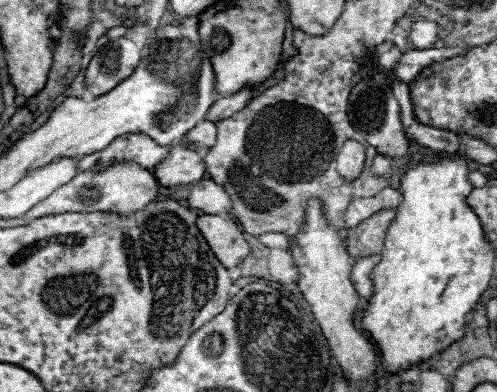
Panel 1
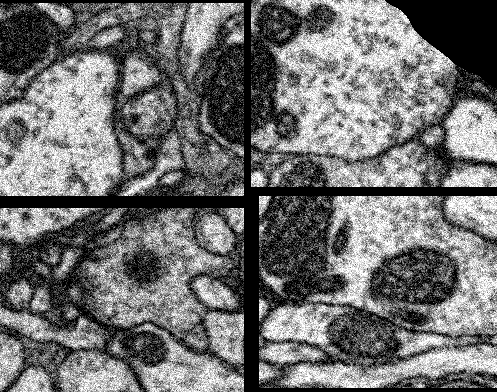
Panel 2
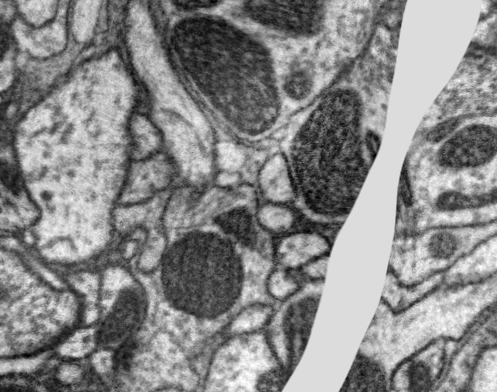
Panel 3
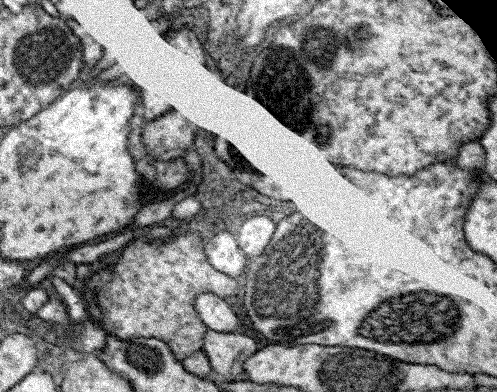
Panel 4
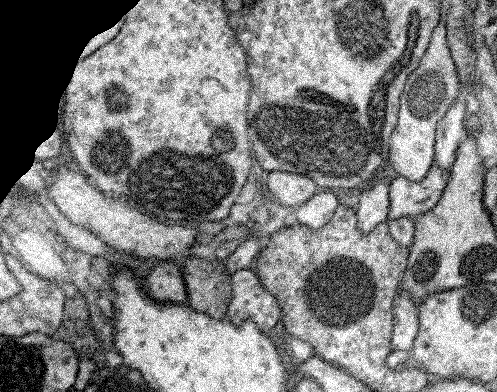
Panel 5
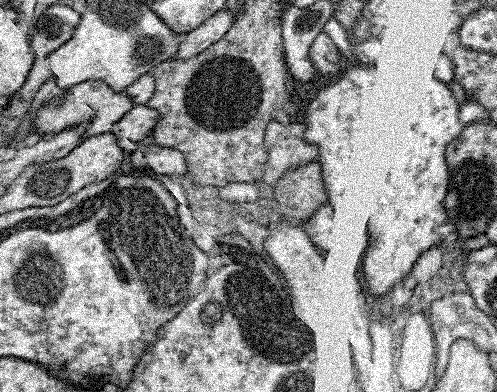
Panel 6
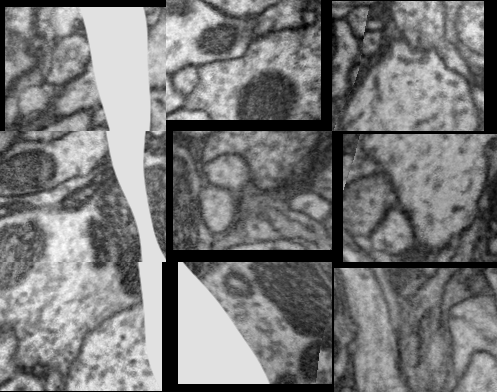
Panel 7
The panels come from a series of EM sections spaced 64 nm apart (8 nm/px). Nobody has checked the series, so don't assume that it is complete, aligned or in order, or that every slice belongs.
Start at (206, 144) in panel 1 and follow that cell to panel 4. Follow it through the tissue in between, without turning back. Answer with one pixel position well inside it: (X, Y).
(198, 363)

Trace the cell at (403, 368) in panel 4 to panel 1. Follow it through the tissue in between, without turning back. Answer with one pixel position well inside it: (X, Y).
(125, 187)

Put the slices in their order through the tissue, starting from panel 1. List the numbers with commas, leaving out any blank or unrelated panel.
1, 3, 6, 5, 7, 2, 4

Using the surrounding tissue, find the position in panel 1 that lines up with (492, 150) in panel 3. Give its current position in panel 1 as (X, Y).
(44, 290)

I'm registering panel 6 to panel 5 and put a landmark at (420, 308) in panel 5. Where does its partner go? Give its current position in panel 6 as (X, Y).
(193, 24)

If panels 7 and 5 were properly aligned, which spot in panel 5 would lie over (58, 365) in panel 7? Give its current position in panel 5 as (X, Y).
(244, 18)

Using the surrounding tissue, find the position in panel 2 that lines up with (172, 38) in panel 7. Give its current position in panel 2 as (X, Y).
(194, 378)

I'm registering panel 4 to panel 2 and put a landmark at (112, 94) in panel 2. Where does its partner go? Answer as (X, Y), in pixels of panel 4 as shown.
(132, 121)

